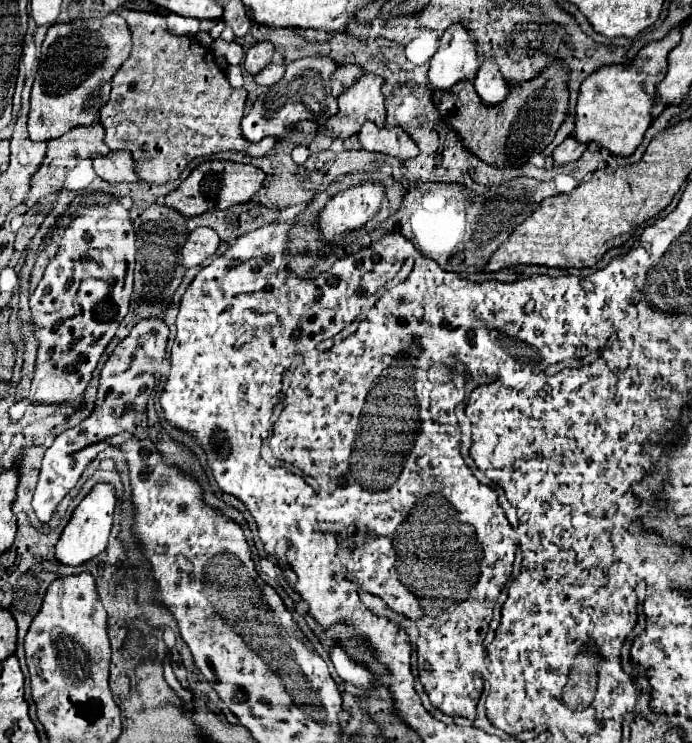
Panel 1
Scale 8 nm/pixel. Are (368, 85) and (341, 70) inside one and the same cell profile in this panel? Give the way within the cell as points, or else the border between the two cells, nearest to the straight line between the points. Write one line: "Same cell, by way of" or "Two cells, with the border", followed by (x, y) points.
Two cells, with the border (337, 98), (346, 89), (348, 89), (348, 87), (350, 87), (350, 85), (352, 85), (352, 83), (356, 81), (356, 79), (361, 78), (363, 72)

